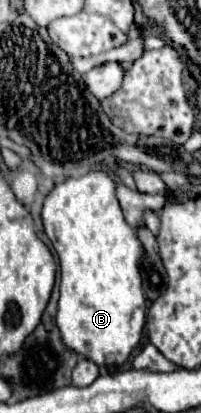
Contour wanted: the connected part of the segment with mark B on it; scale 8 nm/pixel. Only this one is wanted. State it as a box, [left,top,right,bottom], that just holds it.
[42,171,146,367]

